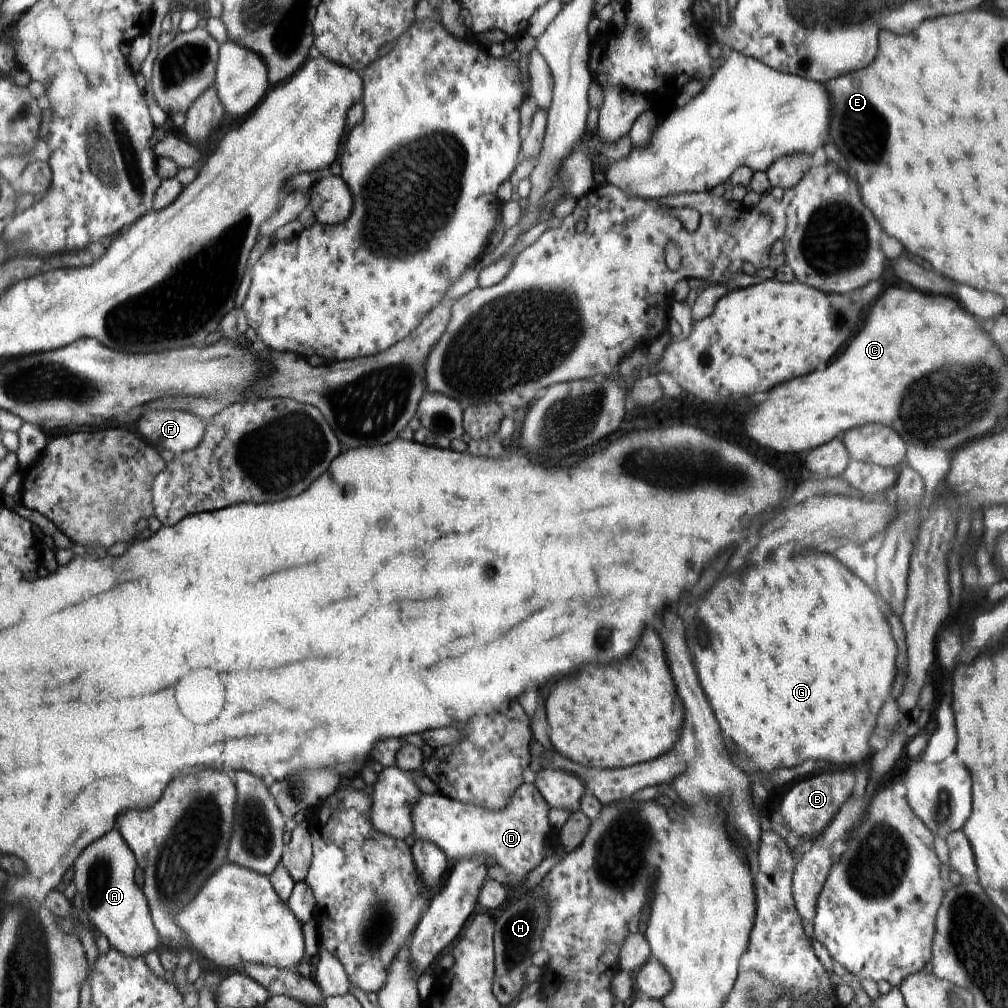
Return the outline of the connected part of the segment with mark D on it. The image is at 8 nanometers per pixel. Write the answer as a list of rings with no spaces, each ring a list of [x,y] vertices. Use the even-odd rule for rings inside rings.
[[[523,782],[511,796],[509,804],[498,812],[486,811],[478,805],[461,803],[438,793],[433,795],[422,793],[411,810],[413,832],[410,834],[410,841],[415,842],[416,839],[420,839],[433,842],[443,851],[451,863],[474,855],[490,858],[491,864],[500,865],[505,869],[508,875],[506,883],[515,885],[518,882],[523,882],[528,873],[539,866],[545,858],[544,841],[549,839],[548,832],[550,830],[549,810],[549,804],[534,783]]]

